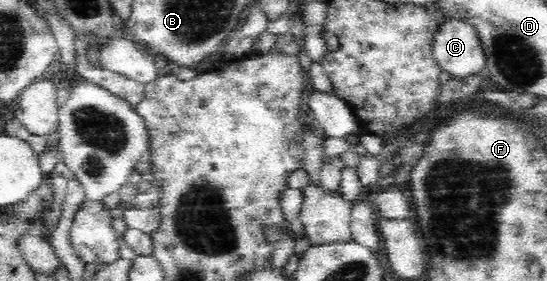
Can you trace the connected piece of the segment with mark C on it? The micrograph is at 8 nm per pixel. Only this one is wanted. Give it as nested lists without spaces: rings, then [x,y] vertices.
[[[445,17],[444,23],[438,25],[438,31],[434,33],[431,46],[438,65],[452,78],[468,78],[485,72],[486,56],[478,30],[473,23],[466,23],[464,17]]]

